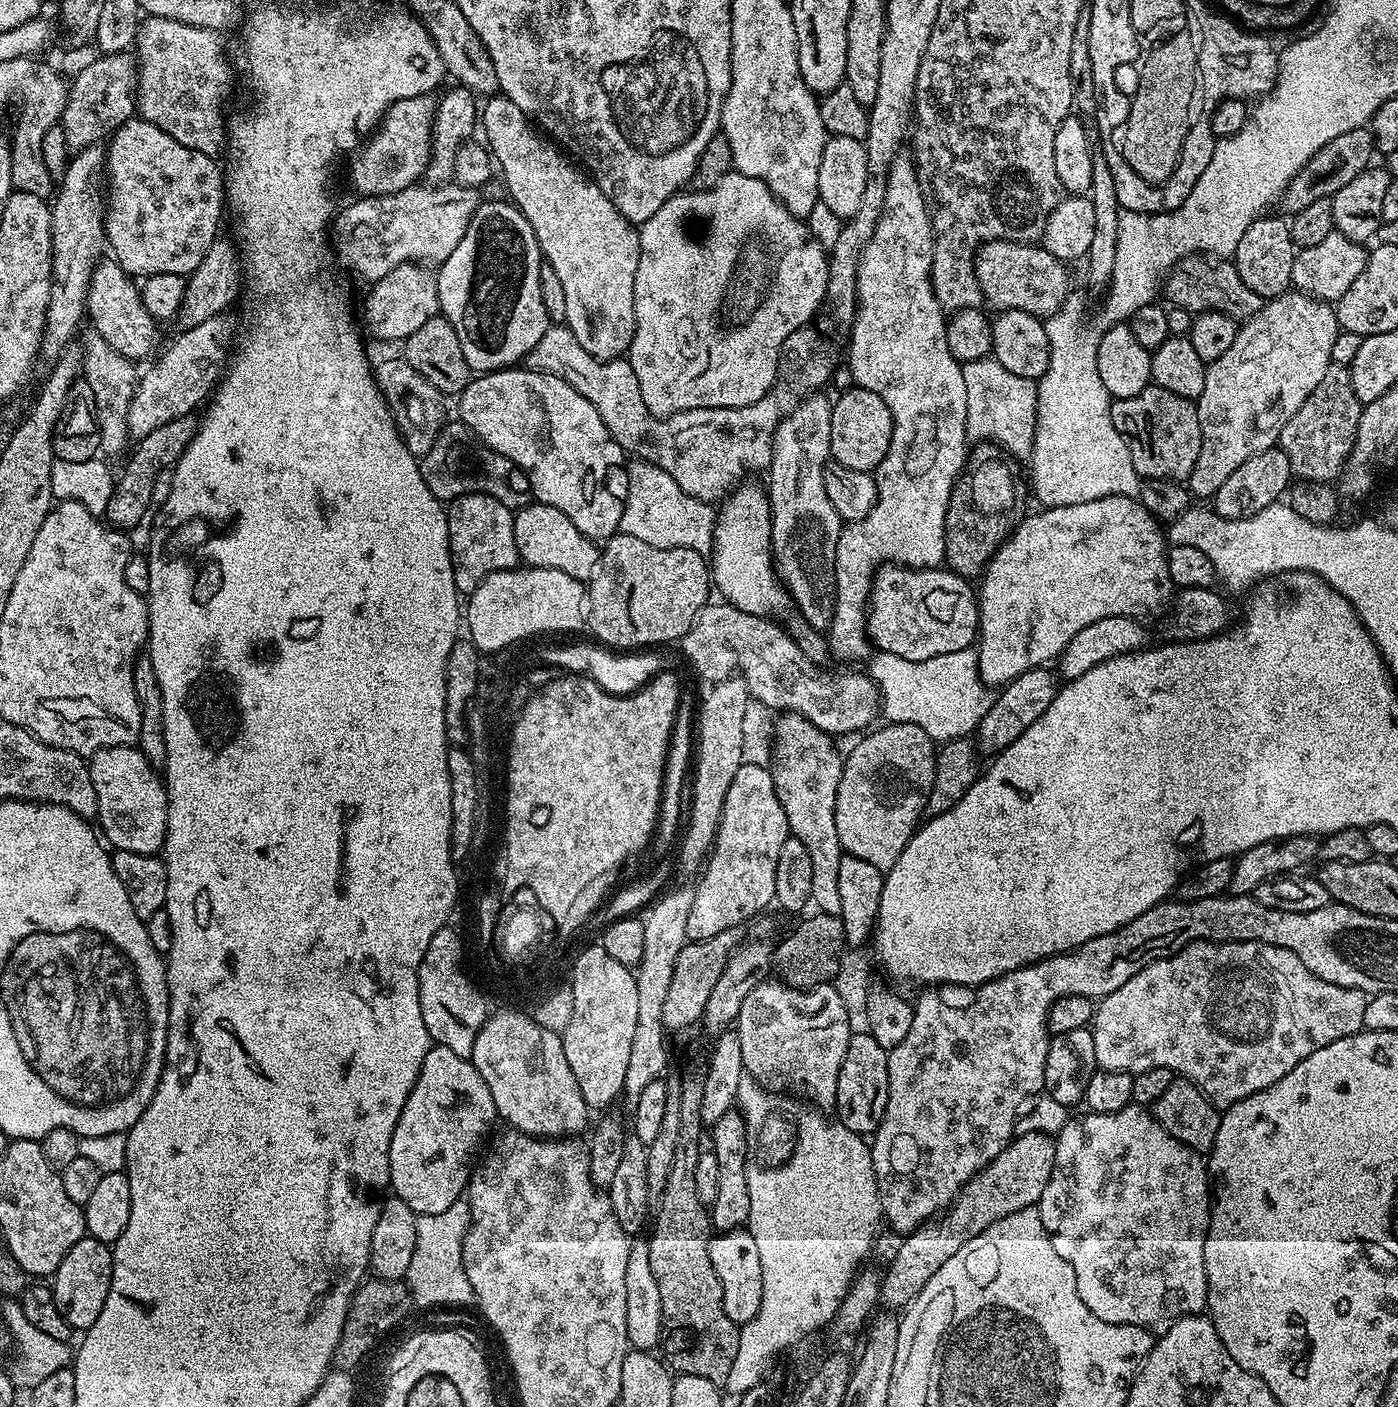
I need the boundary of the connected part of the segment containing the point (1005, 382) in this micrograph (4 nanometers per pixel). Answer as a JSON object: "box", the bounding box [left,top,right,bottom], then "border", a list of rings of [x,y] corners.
{"box":[963,356,1037,457],"border":[[[992,356],[963,365],[966,378],[966,430],[972,442],[991,442],[1009,457],[1031,457],[1036,433],[1037,381],[1018,378]]]}

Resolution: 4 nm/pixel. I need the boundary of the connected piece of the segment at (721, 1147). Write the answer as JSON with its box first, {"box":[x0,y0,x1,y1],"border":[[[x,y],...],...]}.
{"box":[710,1110,750,1232],"border":[[[731,1110],[722,1114],[722,1118],[718,1118],[718,1122],[710,1128],[710,1148],[718,1158],[718,1194],[710,1206],[710,1219],[713,1229],[720,1232],[735,1232],[748,1223],[750,1188],[746,1169],[749,1167],[748,1156],[750,1160],[750,1132],[748,1136],[747,1126],[745,1117],[739,1111]]]}

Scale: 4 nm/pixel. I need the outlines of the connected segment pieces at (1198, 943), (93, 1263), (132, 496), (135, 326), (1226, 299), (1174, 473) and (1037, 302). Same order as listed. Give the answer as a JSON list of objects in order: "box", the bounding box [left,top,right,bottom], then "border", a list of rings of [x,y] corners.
[{"box":[1091,940,1370,1106],"border":[[[1195,940],[1193,944],[1188,944],[1181,952],[1175,952],[1172,956],[1167,956],[1164,960],[1155,960],[1152,964],[1147,964],[1142,970],[1138,970],[1138,974],[1134,974],[1134,978],[1130,978],[1130,982],[1118,986],[1118,990],[1114,990],[1110,995],[1103,997],[1095,1005],[1094,1015],[1091,1022],[1091,1030],[1094,1034],[1094,1058],[1096,1059],[1097,1069],[1105,1072],[1127,1072],[1135,1074],[1137,1072],[1145,1072],[1151,1068],[1165,1068],[1170,1070],[1177,1077],[1183,1078],[1196,1085],[1213,1104],[1217,1106],[1227,1106],[1236,1104],[1242,1098],[1246,1098],[1255,1092],[1266,1090],[1270,1086],[1274,1086],[1274,1082],[1278,1082],[1278,1078],[1286,1078],[1286,1074],[1290,1074],[1290,1070],[1294,1070],[1294,1066],[1298,1066],[1298,1062],[1302,1062],[1302,1058],[1310,1058],[1310,1054],[1314,1054],[1314,1050],[1322,1050],[1322,1046],[1330,1046],[1330,1042],[1338,1042],[1338,1038],[1346,1038],[1352,1036],[1355,1032],[1361,1031],[1364,1028],[1364,1019],[1366,1018],[1366,1006],[1368,1005],[1370,996],[1369,993],[1362,990],[1354,990],[1353,988],[1343,988],[1337,984],[1326,982],[1322,978],[1318,978],[1314,974],[1310,974],[1310,970],[1306,970],[1306,966],[1302,966],[1302,958],[1298,958],[1298,954],[1294,954],[1290,950],[1286,950],[1282,946],[1274,946],[1266,942],[1248,942],[1246,940]]]},{"box":[51,1234,112,1330],"border":[[[85,1234],[74,1246],[70,1246],[70,1254],[62,1258],[56,1275],[51,1277],[52,1297],[66,1322],[74,1330],[87,1330],[94,1318],[102,1314],[102,1302],[106,1302],[106,1294],[112,1281],[112,1250],[101,1240]]]},{"box":[106,415,197,530],"border":[[[195,415],[174,418],[174,422],[166,422],[166,426],[158,426],[158,430],[150,430],[146,438],[135,441],[134,448],[137,448],[137,452],[129,458],[128,465],[124,468],[124,477],[115,481],[108,503],[106,520],[112,528],[129,530],[147,514],[148,508],[153,507],[154,478],[161,470],[171,469],[182,458],[186,446],[190,446],[194,438],[197,423]]]},{"box":[84,258,158,362],"border":[[[104,258],[97,263],[88,283],[88,297],[84,303],[86,320],[91,331],[97,332],[118,354],[127,360],[140,362],[148,354],[148,336],[158,336],[158,324],[146,310],[140,297],[137,281],[127,276],[115,259]]]},{"box":[1162,254,1266,322],"border":[[[1204,254],[1185,256],[1172,267],[1172,271],[1162,280],[1162,296],[1171,306],[1182,307],[1188,312],[1221,312],[1237,322],[1258,314],[1266,300],[1250,290],[1232,262],[1224,258],[1209,258]]]},{"box":[1112,386,1202,481],"border":[[[1149,386],[1130,398],[1113,399],[1112,421],[1118,434],[1122,434],[1126,446],[1130,450],[1134,470],[1141,478],[1187,481],[1198,462],[1198,454],[1202,450],[1202,426],[1198,422],[1198,414],[1193,401],[1182,398],[1178,394],[1170,394],[1170,390]]]},{"box":[976,240,1070,318],"border":[[[991,240],[989,244],[983,244],[976,251],[976,280],[984,292],[985,301],[989,305],[992,303],[996,310],[1026,310],[1026,314],[1034,314],[1041,318],[1054,315],[1070,295],[1068,268],[1069,265],[1065,261],[1054,258],[1054,254],[1032,242]]]}]

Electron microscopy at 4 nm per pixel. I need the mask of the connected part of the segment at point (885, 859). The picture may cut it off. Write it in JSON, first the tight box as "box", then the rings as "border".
{"box":[835,723,936,872],"border":[[[887,723],[874,732],[863,735],[860,742],[843,759],[842,778],[835,796],[835,826],[841,849],[852,857],[870,862],[887,872],[901,857],[909,838],[919,827],[925,813],[927,797],[935,776],[936,744],[920,726],[913,723]]]}

